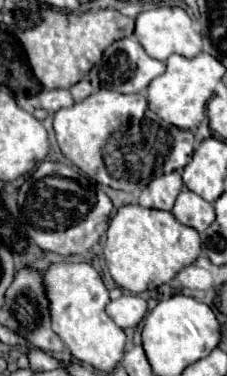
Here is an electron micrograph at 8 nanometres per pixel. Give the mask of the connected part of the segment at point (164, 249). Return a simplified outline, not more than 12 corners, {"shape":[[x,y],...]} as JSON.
{"shape":[[122,205],[104,257],[130,293],[168,283],[200,253],[170,211]]}

